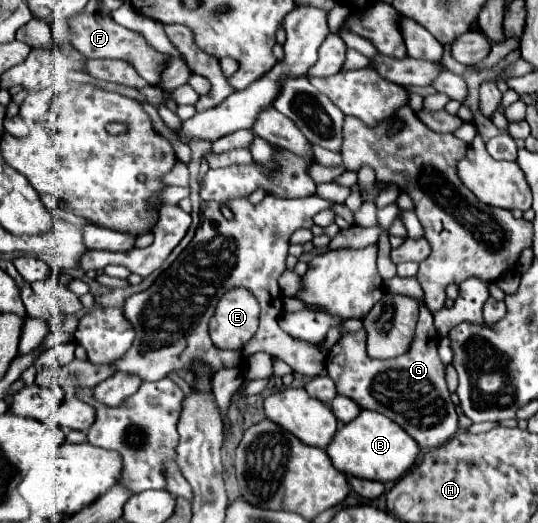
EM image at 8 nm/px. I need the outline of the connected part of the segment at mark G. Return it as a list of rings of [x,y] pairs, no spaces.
[[[422,305],[422,319],[418,319],[414,339],[406,353],[392,359],[372,359],[366,351],[366,329],[362,328],[354,333],[342,331],[338,343],[328,353],[326,371],[328,371],[328,377],[336,383],[338,395],[350,397],[362,409],[372,409],[386,415],[388,419],[398,423],[420,445],[420,449],[432,449],[446,443],[458,431],[458,415],[456,415],[454,403],[450,401],[450,391],[444,381],[444,363],[438,357],[436,345],[438,345],[438,337],[436,337],[432,313]]]

